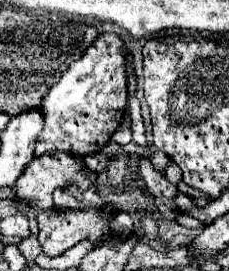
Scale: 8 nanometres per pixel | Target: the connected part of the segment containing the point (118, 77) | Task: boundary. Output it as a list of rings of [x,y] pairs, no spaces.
[[[101,34],[61,76],[61,80],[47,92],[41,112],[45,116],[45,128],[37,138],[35,154],[63,150],[73,156],[87,156],[99,152],[119,128],[127,106],[127,78],[125,78],[125,42],[117,34]]]

